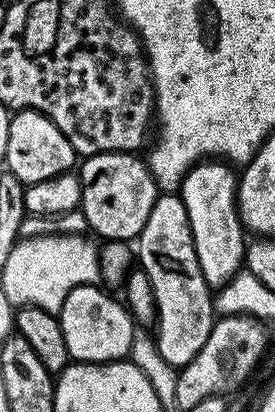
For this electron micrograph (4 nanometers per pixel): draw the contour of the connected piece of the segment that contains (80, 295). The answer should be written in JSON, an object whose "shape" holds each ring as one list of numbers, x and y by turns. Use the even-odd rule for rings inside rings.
{"shape":[[98,283,82,284,73,290,69,290,69,298,58,312,61,334,65,334,65,346,67,355,72,361,80,364,109,364,113,360,125,360,130,357,131,348,135,344,137,325,124,301,114,300,107,292,99,289]]}

